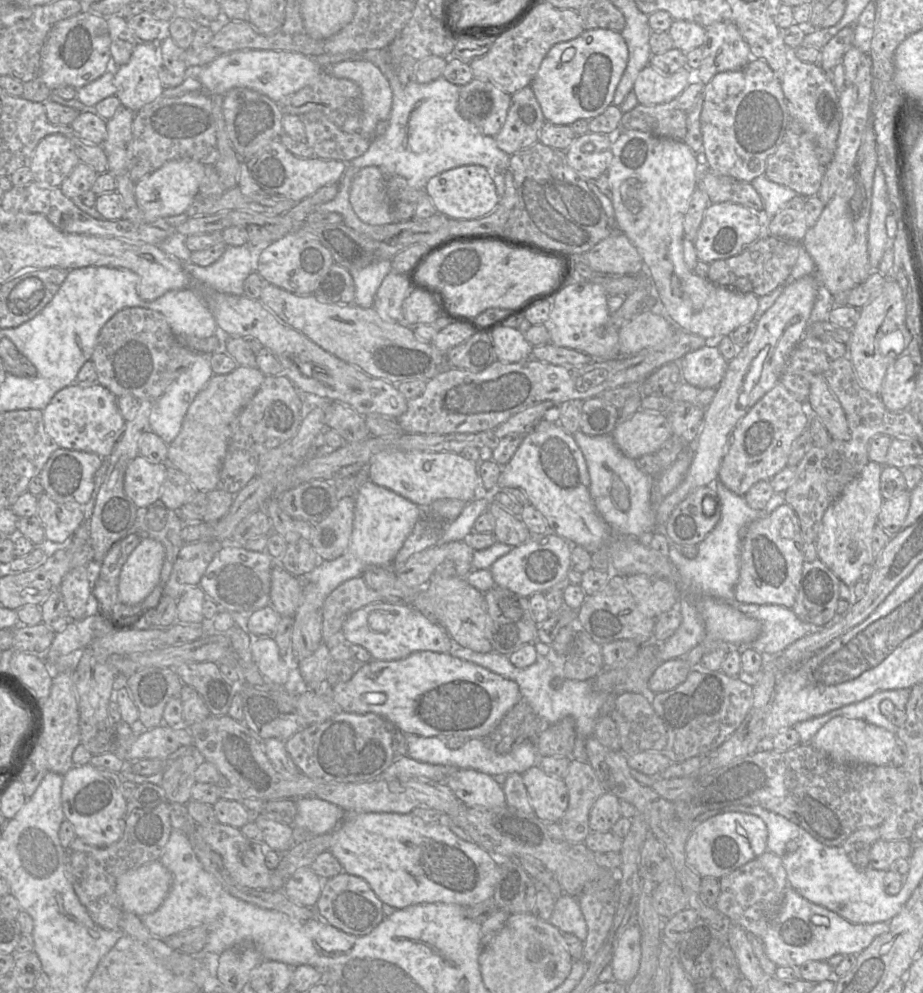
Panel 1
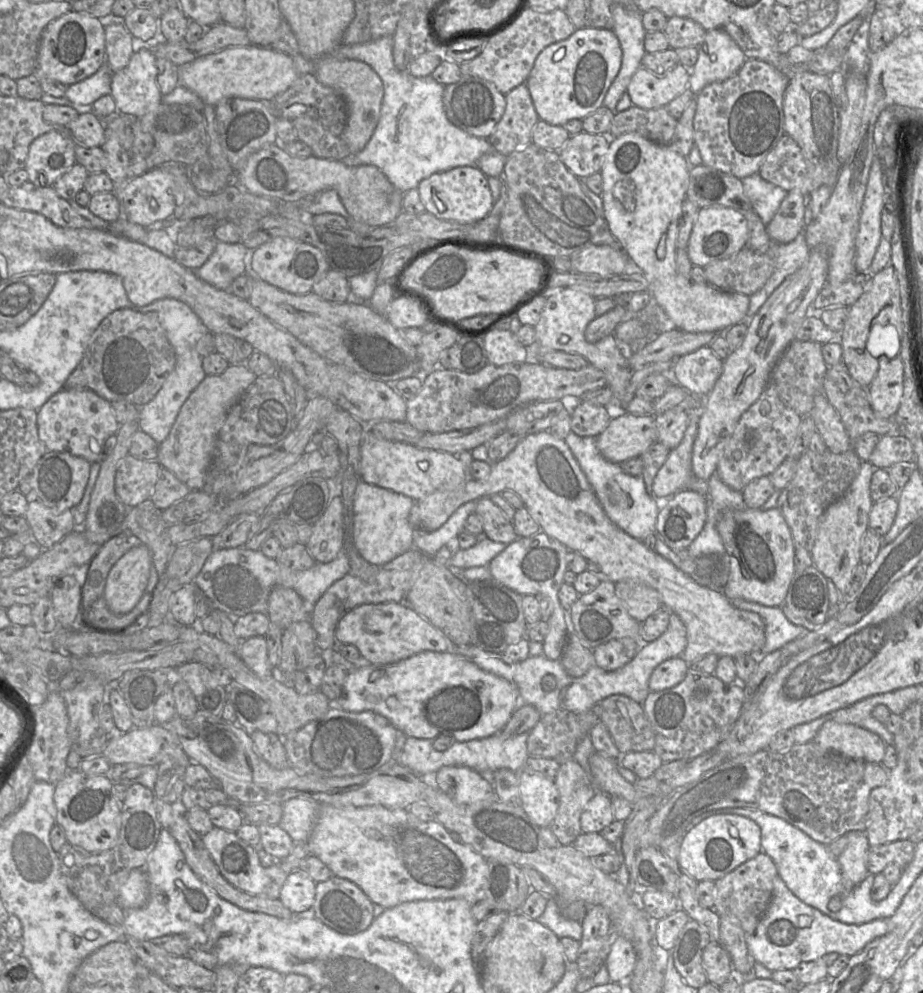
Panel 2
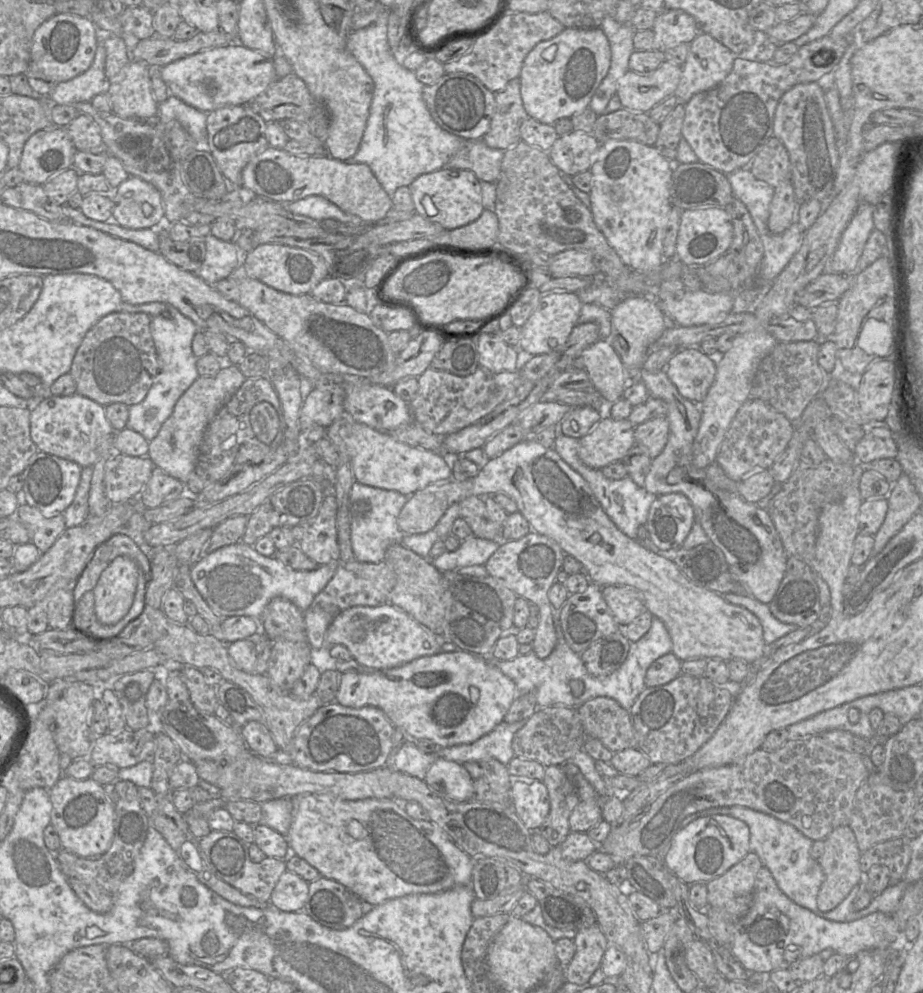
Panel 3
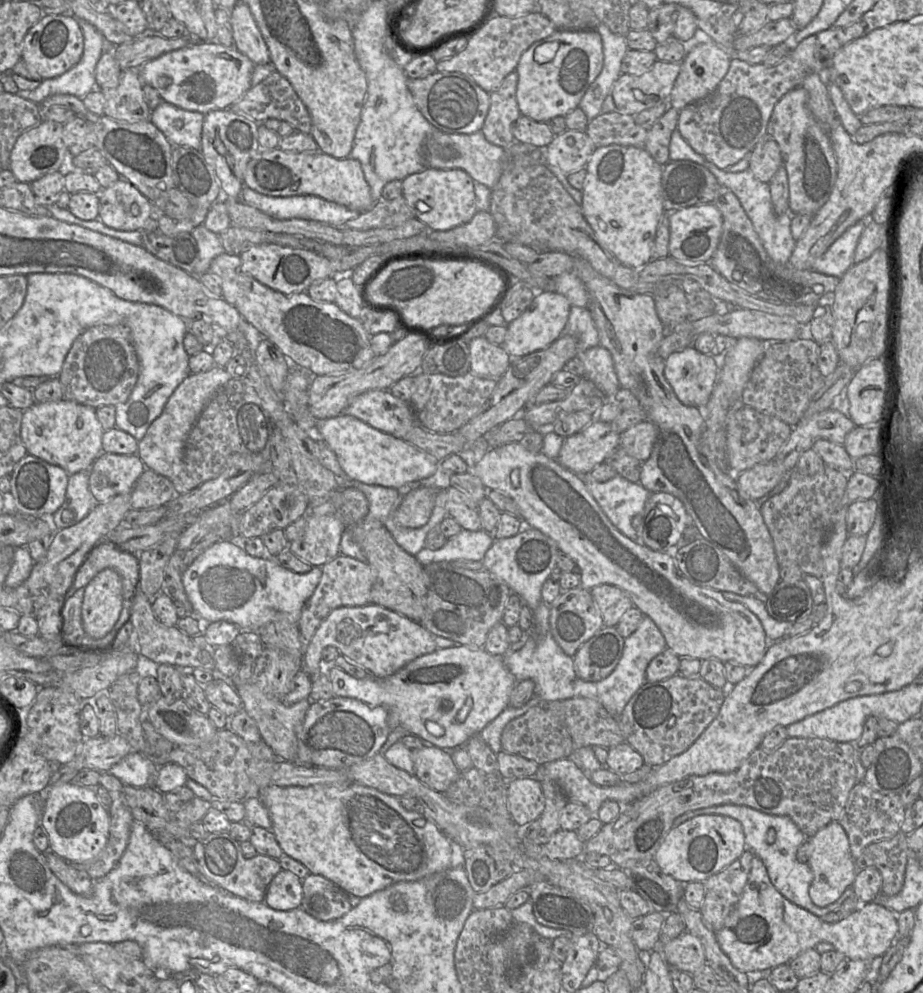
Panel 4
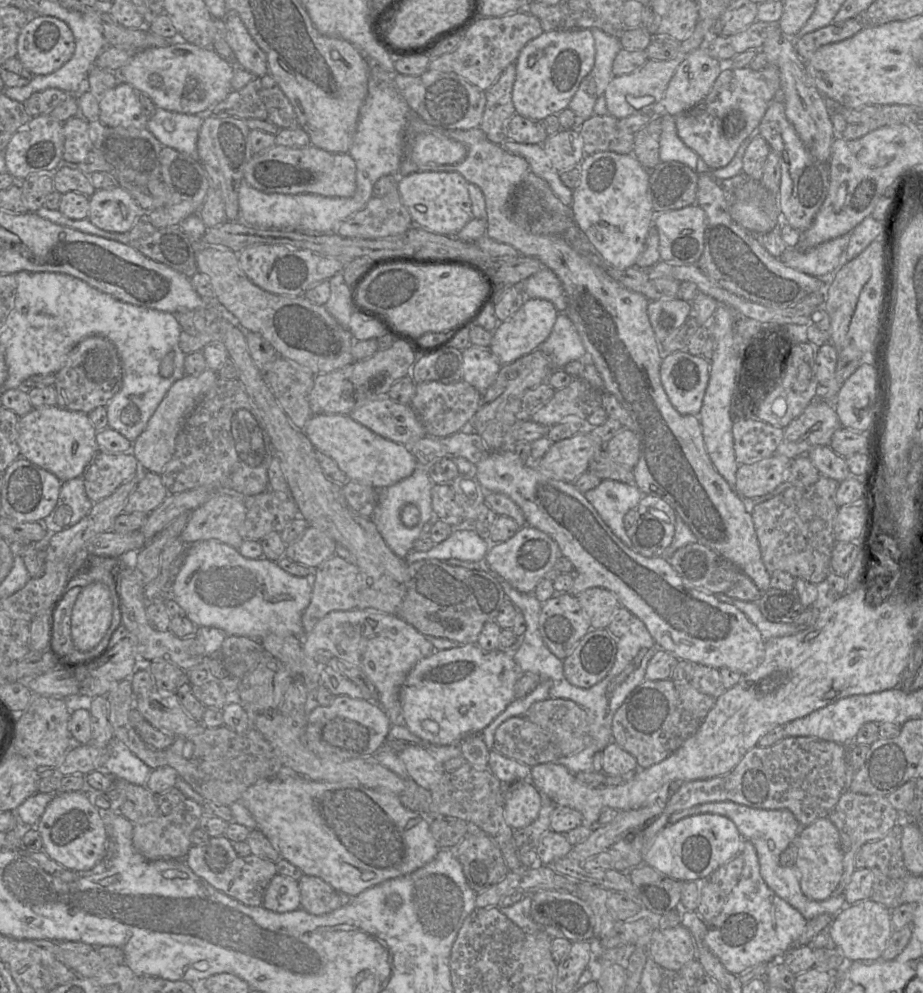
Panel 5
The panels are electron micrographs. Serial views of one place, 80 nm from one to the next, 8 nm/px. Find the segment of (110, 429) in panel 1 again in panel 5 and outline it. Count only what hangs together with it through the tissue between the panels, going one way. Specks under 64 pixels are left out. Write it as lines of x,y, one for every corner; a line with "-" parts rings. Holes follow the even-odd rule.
57,405
33,408
18,421
20,457
51,472
62,482
82,477
99,451
96,433
86,413
65,410

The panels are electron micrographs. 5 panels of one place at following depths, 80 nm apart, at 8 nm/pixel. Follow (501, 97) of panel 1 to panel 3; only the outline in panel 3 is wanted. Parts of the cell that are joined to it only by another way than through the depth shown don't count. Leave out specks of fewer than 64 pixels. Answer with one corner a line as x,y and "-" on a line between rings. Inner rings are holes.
463,72
445,73
435,84
425,85
423,100
433,120
445,131
466,140
483,139
490,128
495,93
478,78

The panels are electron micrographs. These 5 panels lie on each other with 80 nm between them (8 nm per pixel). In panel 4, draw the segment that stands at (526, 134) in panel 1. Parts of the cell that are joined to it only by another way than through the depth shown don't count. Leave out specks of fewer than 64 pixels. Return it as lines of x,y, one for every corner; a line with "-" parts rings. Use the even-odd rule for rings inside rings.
513,71
504,78
501,86
496,91
490,93
490,107
481,129
488,142
503,148
507,148
515,141
512,126
521,116
516,99
517,84
518,74

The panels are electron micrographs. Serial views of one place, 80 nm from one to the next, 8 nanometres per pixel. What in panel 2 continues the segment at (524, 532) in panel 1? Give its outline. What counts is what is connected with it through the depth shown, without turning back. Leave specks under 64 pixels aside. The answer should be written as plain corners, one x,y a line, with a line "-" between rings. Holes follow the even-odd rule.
489,497
476,501
475,514
481,517
484,536
488,539
508,545
518,538
512,521

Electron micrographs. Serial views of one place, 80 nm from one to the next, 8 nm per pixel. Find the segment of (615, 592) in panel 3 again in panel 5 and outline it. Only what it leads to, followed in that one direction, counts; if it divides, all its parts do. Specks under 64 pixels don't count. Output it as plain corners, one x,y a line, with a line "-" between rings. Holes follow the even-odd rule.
601,587
589,588
576,597
589,620
591,629
607,628
615,613
622,607
614,593

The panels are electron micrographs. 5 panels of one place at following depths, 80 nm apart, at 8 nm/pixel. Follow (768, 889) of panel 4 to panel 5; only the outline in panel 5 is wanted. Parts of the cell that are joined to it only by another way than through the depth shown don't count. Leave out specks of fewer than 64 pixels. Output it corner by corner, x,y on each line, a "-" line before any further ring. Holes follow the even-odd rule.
744,839
741,854
744,859
744,866
739,881
727,895
720,914
709,922
708,931
704,937
704,944
707,948
729,972
735,975
759,964
769,964
780,960
788,950
797,946
797,940
803,933
808,921
797,909
779,897
765,883
760,873
756,849
750,841
-
871,899
845,905
828,929
828,934
837,948
849,961
868,962
881,959
894,928
891,910

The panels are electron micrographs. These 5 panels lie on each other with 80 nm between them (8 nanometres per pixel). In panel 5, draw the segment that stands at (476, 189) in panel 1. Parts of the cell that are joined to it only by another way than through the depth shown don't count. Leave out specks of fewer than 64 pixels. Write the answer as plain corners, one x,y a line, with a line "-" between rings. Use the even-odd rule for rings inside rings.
413,172
397,177
397,189
402,203
414,224
436,234
456,236
473,218
468,181
458,172

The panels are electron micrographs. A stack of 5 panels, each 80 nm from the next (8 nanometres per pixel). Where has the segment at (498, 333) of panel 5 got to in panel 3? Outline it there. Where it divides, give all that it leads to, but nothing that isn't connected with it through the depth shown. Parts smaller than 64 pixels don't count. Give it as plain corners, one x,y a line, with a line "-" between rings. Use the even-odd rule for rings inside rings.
549,292
542,294
539,304
526,323
521,326
521,338
518,350
533,356
549,354
557,347
562,347
572,330
578,325
583,303
575,292

